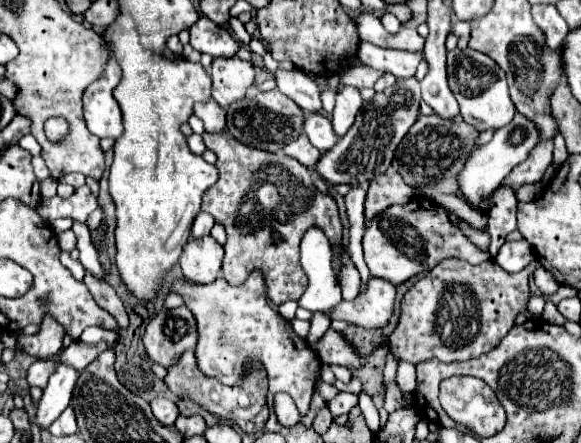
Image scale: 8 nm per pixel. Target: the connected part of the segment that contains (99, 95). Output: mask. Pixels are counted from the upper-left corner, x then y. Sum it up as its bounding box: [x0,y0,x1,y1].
[84,59,124,139]

